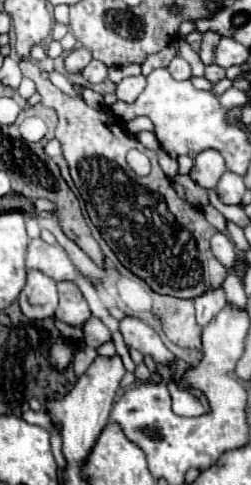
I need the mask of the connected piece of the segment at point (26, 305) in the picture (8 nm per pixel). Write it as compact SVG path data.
M28 270L28 282L20 292L18 304L26 318L50 318L58 306L56 282L38 270Z

